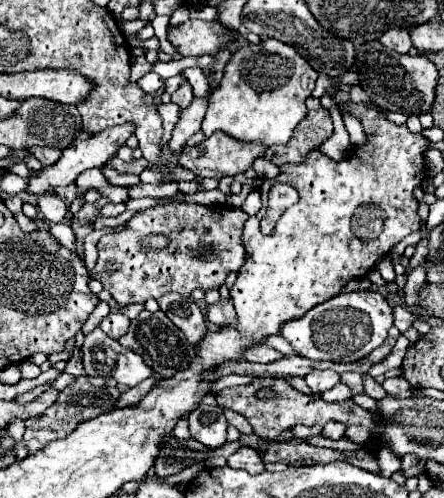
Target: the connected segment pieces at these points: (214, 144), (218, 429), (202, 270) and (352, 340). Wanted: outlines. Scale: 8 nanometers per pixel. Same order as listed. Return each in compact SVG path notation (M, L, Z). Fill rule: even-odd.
M213 133L195 147L185 147L179 163L195 171L201 179L223 179L227 175L245 173L257 157L265 157L263 143L235 141L227 133Z
M201 403L189 415L189 429L191 437L209 449L219 449L227 441L227 419L223 415L223 409L217 405Z
M191 203L151 207L137 213L123 231L103 235L99 239L99 259L91 271L91 277L101 281L119 305L145 303L149 297L159 299L169 291L189 297L195 289L219 289L231 271L239 271L243 267L245 249L241 245L241 231L247 217L249 215L241 209L203 207ZM153 233L171 237L171 245L159 253L143 253L139 249L139 239L147 239Z
M355 291L355 293L339 293L307 311L303 319L289 321L283 325L281 335L293 345L293 349L307 359L313 361L335 361L335 363L353 363L367 357L373 349L377 349L385 337L389 327L393 325L393 315L387 299L379 291Z

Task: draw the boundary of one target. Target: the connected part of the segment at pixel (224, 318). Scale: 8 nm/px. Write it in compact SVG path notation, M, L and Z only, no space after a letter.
M217 301L213 305L207 307L207 319L213 325L231 325L235 323L235 311L233 311L233 303L231 301Z

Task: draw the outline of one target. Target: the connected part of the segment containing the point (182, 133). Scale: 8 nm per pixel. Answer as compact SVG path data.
M193 97L191 105L181 111L181 119L173 131L171 141L169 141L169 149L173 153L181 151L185 147L185 141L201 129L205 111L207 111L207 99L203 99L203 97Z

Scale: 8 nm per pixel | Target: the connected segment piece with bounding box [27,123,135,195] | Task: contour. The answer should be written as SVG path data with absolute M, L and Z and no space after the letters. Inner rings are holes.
M123 123L123 125L115 125L115 127L109 127L97 135L91 135L89 139L83 139L75 145L71 145L69 149L63 151L63 157L51 165L51 167L45 167L43 171L39 171L35 177L29 177L27 181L27 191L33 193L33 195L43 195L47 193L49 189L55 189L55 187L65 187L65 185L71 185L75 183L75 179L87 171L87 169L101 169L103 165L107 165L119 151L121 145L125 145L125 141L135 133L135 123Z

